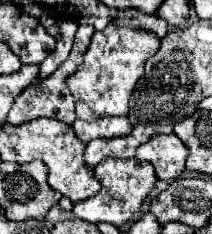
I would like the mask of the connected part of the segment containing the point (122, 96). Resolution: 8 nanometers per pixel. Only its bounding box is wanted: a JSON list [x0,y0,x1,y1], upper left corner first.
[66,21,160,115]

